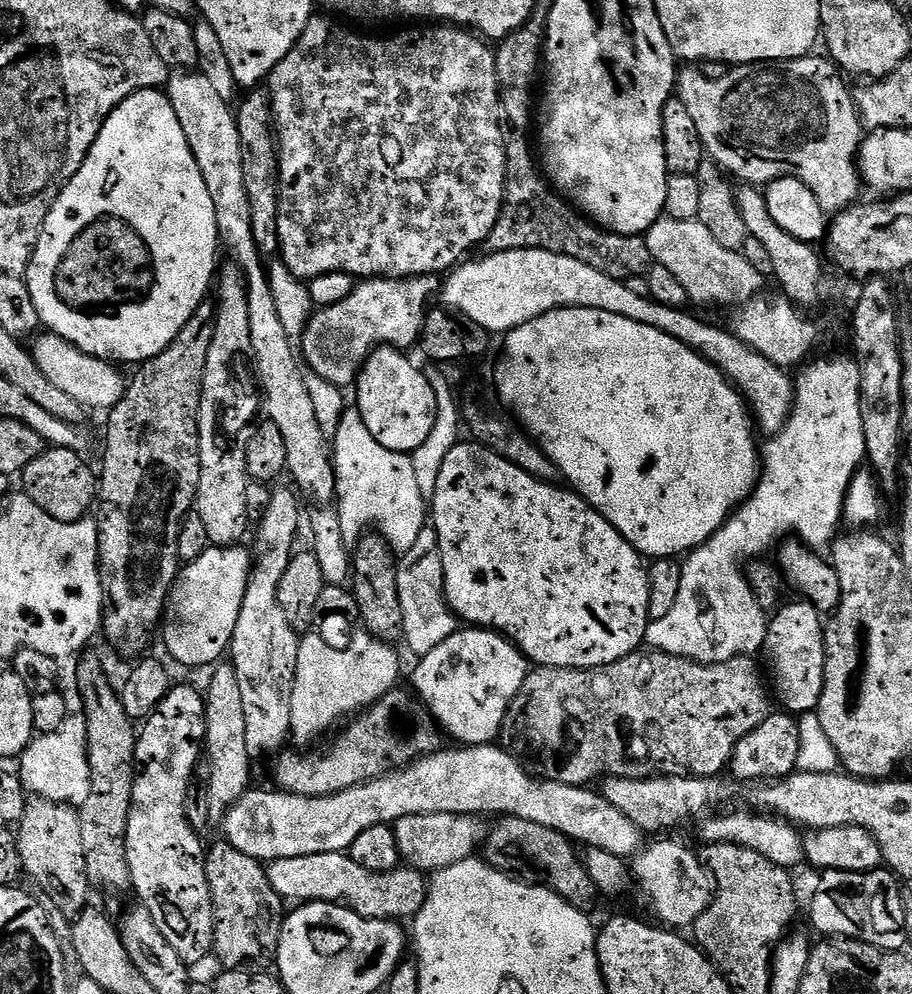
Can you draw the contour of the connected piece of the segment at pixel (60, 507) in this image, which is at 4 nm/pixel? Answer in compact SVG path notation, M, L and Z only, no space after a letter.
M49 447L30 466L26 466L22 473L24 479L23 495L29 496L50 518L58 518L58 522L78 522L89 515L88 512L98 500L98 476L90 465L84 461L85 457L73 448Z

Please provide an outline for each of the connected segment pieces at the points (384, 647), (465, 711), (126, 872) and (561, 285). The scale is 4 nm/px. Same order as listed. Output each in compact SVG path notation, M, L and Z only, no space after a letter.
M360 630L349 639L342 650L334 650L334 646L326 646L319 634L308 634L300 641L298 650L298 666L294 678L294 690L290 698L290 733L297 745L312 746L319 736L324 736L343 716L351 717L359 714L380 701L388 692L397 687L396 679L400 676L400 656L395 652L391 643L379 640L367 630Z
M464 626L455 632L442 646L434 646L430 654L419 657L416 669L412 672L415 695L426 705L445 733L454 736L461 745L490 744L502 736L504 719L508 708L514 702L522 682L526 682L530 671L530 661L507 636L493 632L490 628Z
M85 651L75 661L76 688L84 703L82 715L88 730L88 761L92 771L90 798L86 798L86 802L78 808L82 822L82 850L86 854L89 881L95 887L97 884L100 888L128 890L132 888L132 879L126 858L126 830L130 822L132 791L138 775L138 728L126 710L122 710L117 685L108 681L103 662L91 651Z
M523 248L488 252L481 260L471 260L447 273L448 281L442 284L443 303L466 314L494 336L505 335L555 308L606 310L606 314L619 314L642 322L642 326L654 326L654 330L662 330L662 334L670 334L670 338L678 338L678 342L690 346L709 364L719 368L740 389L761 433L779 432L792 415L794 380L785 369L746 346L746 342L733 336L731 331L724 329L723 332L718 325L707 324L684 308L662 306L662 302L643 291L635 292L631 283L610 278L610 274L602 274L602 270L594 270L594 266L578 262L578 258L550 250Z

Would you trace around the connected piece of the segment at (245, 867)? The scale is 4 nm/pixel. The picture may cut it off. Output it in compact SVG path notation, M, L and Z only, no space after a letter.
M227 842L219 843L207 849L204 861L216 919L214 956L224 963L225 969L236 970L241 966L251 965L248 964L251 960L260 960L263 956L271 957L275 953L280 944L280 931L284 928L286 901L274 890L267 867L261 861L250 858L250 854L242 854L242 850L234 850L234 846L230 846Z

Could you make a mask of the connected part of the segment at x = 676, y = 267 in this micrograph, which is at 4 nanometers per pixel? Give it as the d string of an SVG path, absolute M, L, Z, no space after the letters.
M663 215L658 222L654 222L646 239L653 261L666 266L666 270L671 270L678 277L693 305L747 304L761 295L760 287L766 284L765 277L750 266L743 252L726 250L726 246L721 246L698 218L679 220Z

